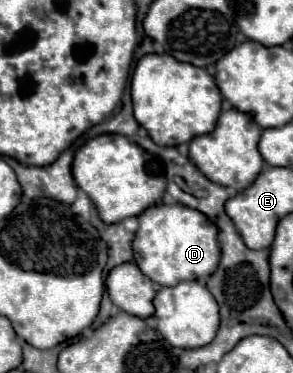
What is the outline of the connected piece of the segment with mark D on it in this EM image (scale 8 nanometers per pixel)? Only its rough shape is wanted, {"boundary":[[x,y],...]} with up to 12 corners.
{"boundary":[[186,205],[138,215],[134,261],[162,287],[220,263],[218,227]]}

